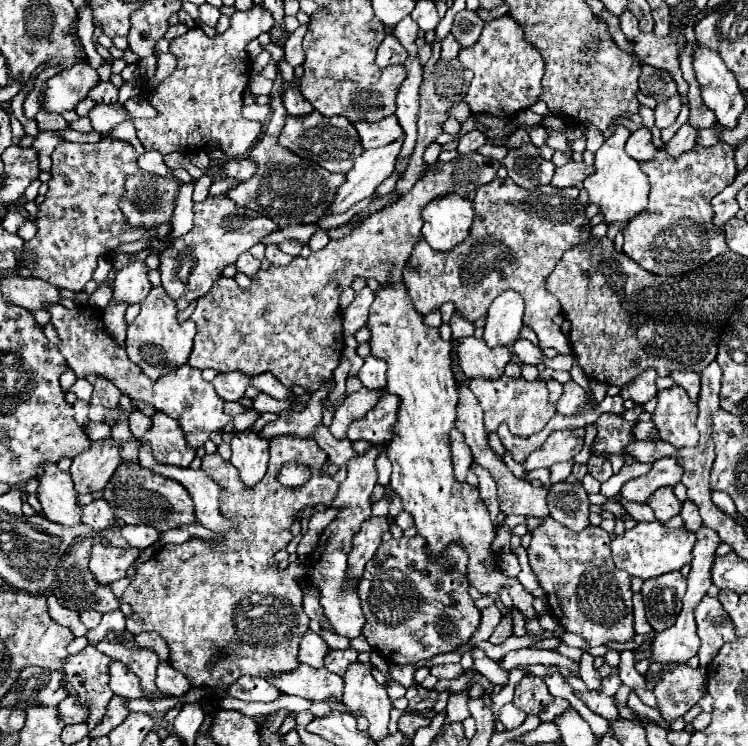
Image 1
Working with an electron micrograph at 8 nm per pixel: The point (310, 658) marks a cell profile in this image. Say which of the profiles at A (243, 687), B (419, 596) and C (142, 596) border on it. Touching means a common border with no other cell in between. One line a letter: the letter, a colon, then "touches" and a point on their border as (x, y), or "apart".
A: apart
B: apart
C: touches (299, 646)

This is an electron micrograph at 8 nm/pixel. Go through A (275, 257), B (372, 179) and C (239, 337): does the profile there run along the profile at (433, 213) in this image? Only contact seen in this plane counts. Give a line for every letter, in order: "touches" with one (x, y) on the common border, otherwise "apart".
A: apart
B: apart
C: touches (432, 200)

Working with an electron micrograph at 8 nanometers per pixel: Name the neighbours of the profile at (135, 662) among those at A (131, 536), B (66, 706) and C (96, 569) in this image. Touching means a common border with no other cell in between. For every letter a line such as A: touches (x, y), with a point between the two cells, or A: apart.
A: apart
B: apart
C: apart

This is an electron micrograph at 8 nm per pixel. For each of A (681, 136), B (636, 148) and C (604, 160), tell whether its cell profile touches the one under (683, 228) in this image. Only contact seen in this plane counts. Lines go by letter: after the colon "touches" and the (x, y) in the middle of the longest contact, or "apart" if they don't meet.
A: touches (680, 154)
B: touches (649, 160)
C: touches (647, 197)

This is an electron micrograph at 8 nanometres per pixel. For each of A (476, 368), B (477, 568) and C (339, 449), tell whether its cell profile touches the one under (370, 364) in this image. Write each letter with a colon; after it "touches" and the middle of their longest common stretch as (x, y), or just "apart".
A: apart
B: touches (386, 367)
C: apart

